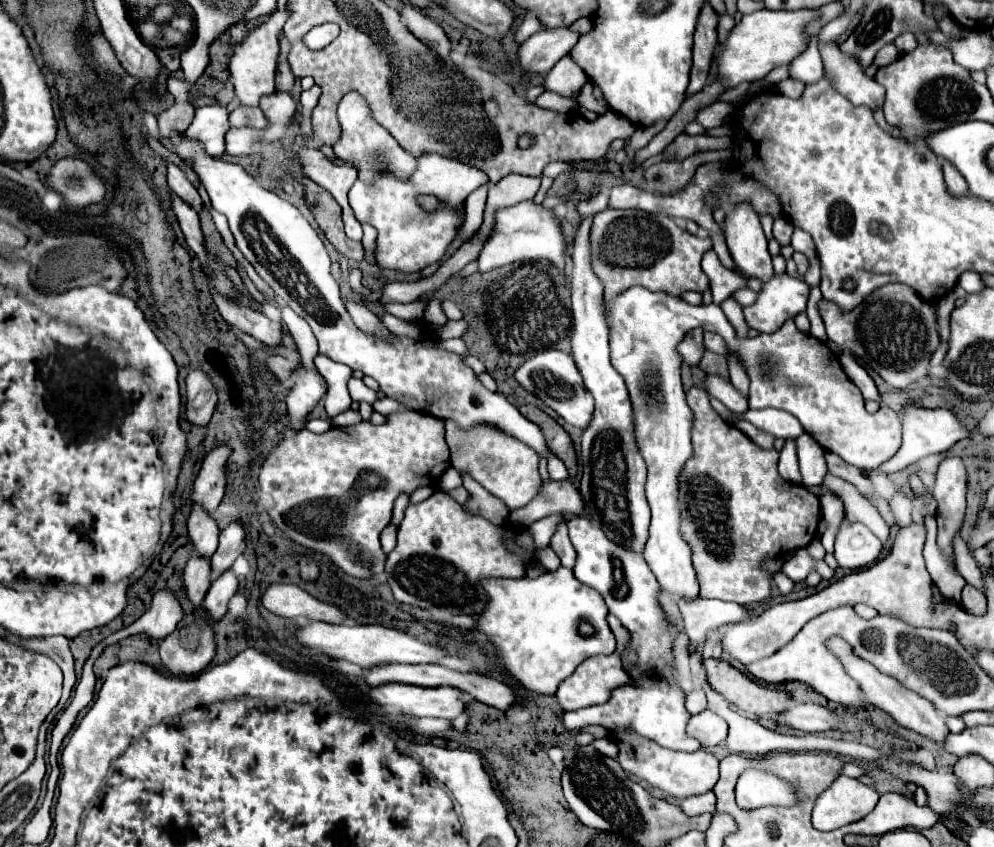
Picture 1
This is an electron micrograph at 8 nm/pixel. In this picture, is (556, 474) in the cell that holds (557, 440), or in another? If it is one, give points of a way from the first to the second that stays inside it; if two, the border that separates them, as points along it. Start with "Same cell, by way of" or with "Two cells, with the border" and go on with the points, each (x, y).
Two cells, with the border (549, 452), (563, 461), (569, 473), (569, 479)

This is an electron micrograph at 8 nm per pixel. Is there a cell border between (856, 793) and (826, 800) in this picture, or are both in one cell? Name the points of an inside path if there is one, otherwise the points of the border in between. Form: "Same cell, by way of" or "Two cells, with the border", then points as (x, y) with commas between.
Same cell, by way of (848, 799)

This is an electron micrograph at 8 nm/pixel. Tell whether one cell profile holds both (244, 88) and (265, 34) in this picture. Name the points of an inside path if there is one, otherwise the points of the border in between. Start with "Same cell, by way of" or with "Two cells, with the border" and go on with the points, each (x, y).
Same cell, by way of (245, 57)

